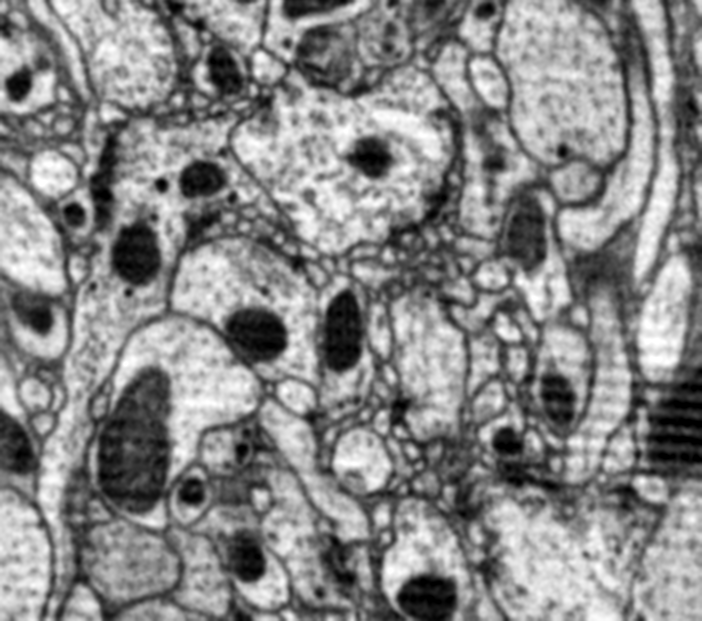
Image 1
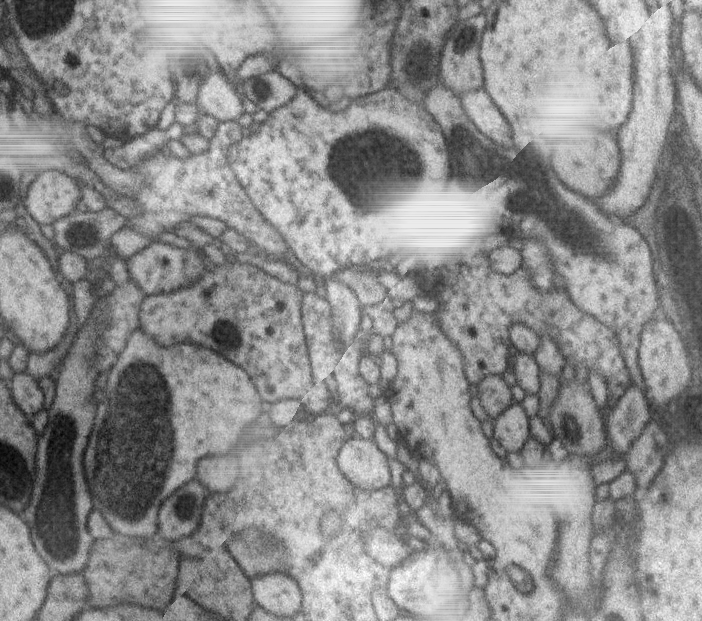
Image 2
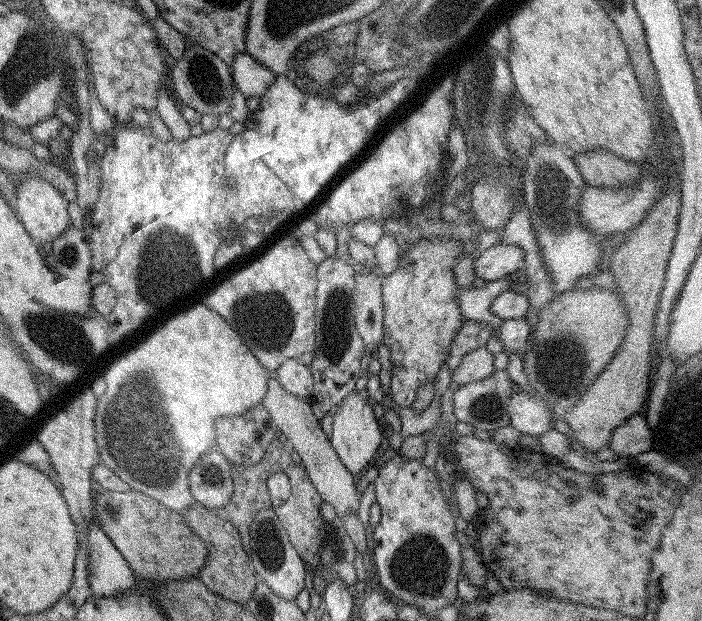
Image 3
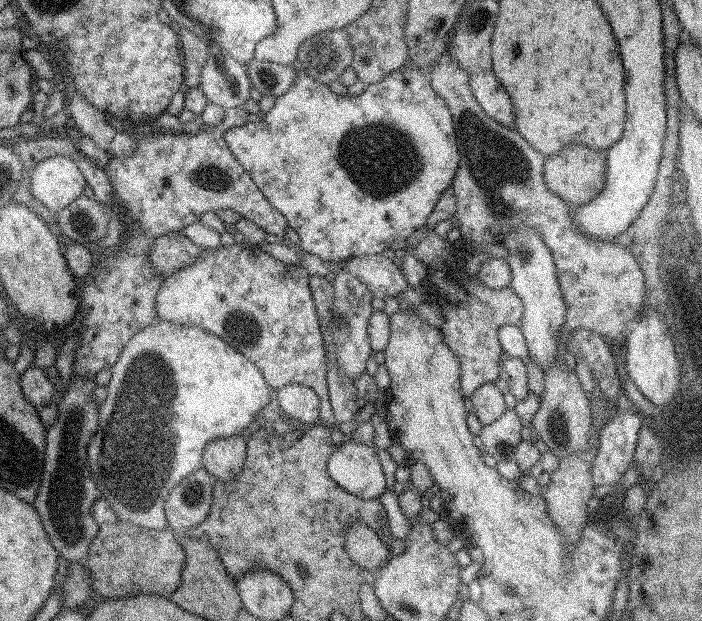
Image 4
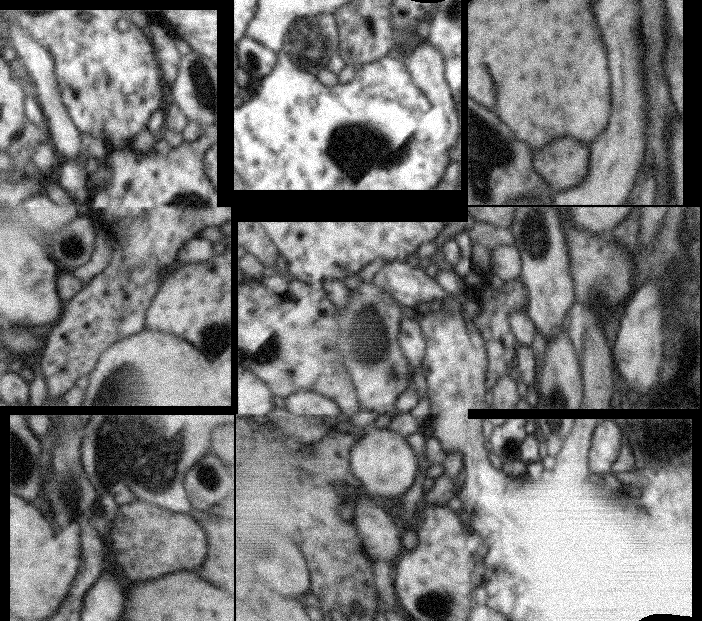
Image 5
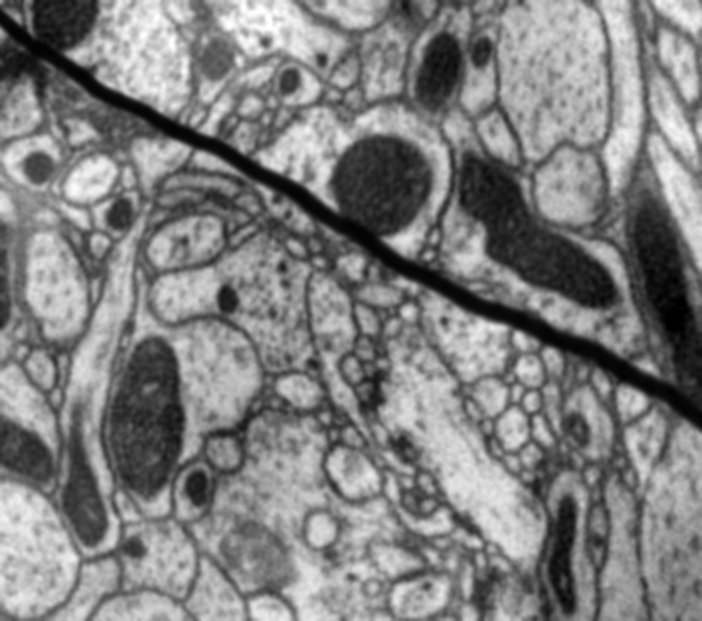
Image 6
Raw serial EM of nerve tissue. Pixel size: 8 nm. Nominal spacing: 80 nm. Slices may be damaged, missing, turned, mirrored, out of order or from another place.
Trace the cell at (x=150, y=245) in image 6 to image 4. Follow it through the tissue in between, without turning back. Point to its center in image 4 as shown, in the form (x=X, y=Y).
(x=174, y=252)

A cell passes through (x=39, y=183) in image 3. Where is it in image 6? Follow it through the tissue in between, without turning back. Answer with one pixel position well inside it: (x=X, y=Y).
(x=91, y=181)

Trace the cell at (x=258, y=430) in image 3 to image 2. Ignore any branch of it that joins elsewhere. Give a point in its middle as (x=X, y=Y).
(x=219, y=473)

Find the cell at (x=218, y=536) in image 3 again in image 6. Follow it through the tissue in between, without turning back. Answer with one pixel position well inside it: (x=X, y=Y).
(x=218, y=604)

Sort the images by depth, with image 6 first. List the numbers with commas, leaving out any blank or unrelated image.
6, 2, 4, 5, 1, 3

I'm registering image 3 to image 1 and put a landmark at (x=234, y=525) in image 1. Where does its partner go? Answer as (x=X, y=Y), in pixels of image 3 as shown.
(x=255, y=515)

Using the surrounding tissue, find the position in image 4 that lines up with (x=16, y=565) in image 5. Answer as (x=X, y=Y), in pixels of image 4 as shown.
(x=8, y=565)

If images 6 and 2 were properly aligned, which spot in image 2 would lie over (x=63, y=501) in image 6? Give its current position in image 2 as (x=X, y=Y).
(x=34, y=519)

